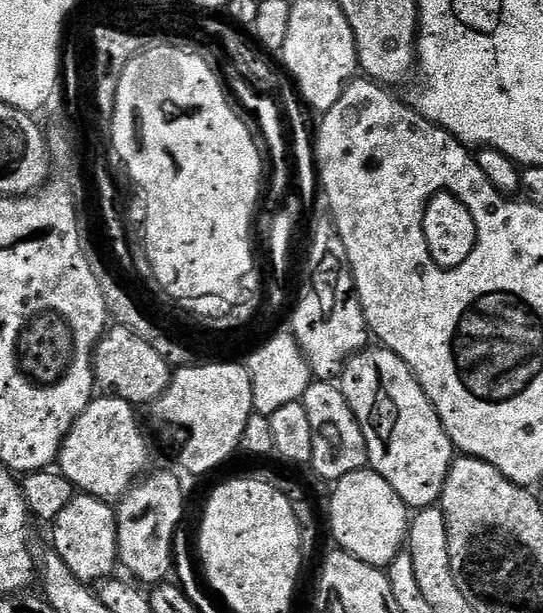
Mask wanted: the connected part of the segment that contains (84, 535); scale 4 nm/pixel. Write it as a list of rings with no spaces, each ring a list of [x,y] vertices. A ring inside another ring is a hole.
[[[79,493],[73,501],[69,501],[69,505],[65,505],[65,509],[61,509],[61,513],[57,513],[55,522],[50,524],[51,539],[55,542],[52,543],[53,550],[61,557],[61,561],[65,561],[65,565],[69,565],[69,569],[78,579],[104,581],[116,574],[115,567],[117,568],[119,563],[119,538],[117,537],[119,522],[115,512],[116,508],[108,500]]]

